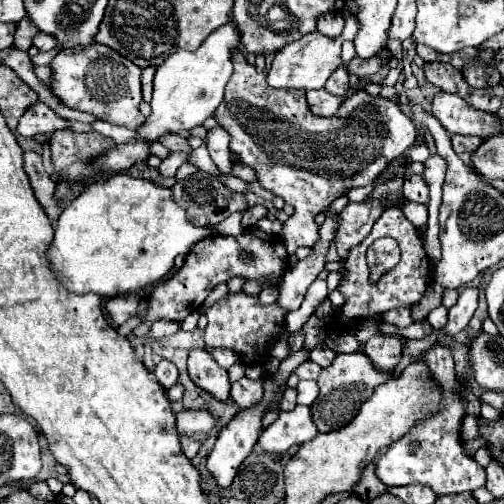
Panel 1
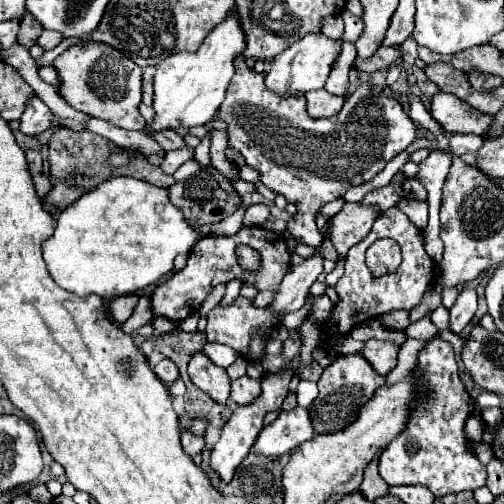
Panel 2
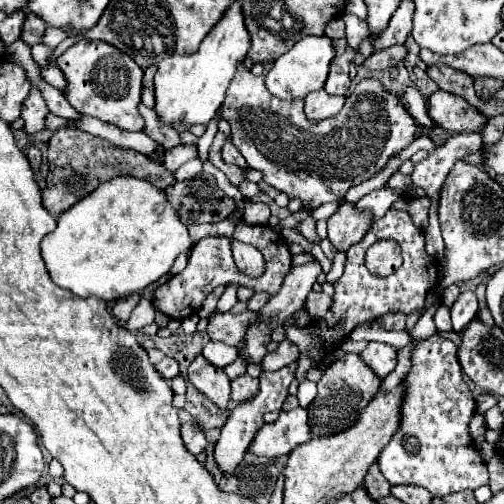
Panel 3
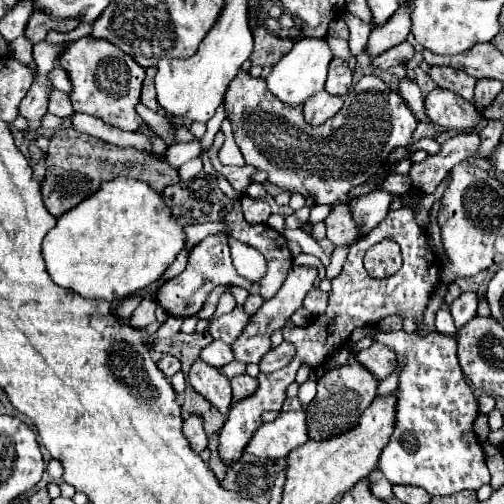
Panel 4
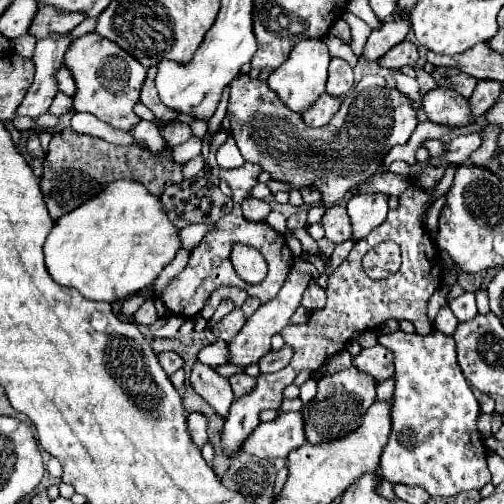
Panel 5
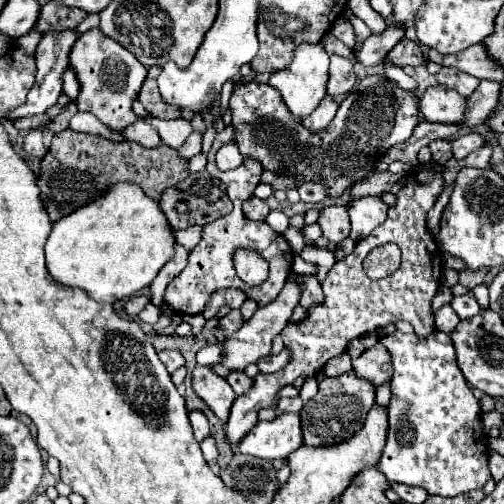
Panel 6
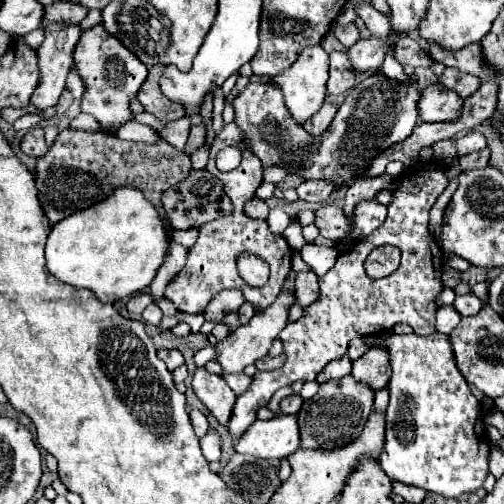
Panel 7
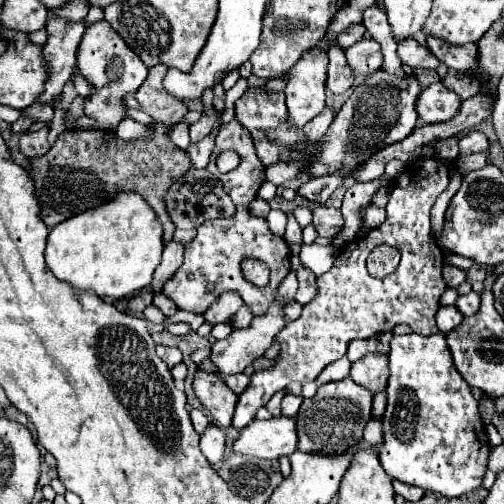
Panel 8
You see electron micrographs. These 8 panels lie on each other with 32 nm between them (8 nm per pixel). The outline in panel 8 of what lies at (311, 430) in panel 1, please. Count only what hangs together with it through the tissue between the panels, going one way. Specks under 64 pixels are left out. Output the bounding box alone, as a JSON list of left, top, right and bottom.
[234,418,298,458]

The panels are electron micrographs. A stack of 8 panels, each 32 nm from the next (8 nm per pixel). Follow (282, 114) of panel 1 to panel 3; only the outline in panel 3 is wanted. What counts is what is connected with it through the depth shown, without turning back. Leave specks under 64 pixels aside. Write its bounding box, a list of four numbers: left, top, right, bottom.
[220,62,416,244]

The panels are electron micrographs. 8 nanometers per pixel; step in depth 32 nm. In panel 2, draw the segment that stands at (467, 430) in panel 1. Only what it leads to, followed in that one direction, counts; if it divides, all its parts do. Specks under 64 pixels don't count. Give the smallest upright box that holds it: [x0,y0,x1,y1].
[464,414,484,442]

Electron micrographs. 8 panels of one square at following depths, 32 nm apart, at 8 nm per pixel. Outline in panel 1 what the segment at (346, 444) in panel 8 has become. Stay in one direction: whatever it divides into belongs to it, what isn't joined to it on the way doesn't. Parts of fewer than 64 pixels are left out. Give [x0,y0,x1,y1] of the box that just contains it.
[312,350,392,432]

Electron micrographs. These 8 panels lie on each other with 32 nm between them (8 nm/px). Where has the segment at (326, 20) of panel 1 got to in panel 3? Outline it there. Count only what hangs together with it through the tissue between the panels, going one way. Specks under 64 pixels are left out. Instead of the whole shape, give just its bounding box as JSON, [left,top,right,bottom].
[324,18,344,40]

